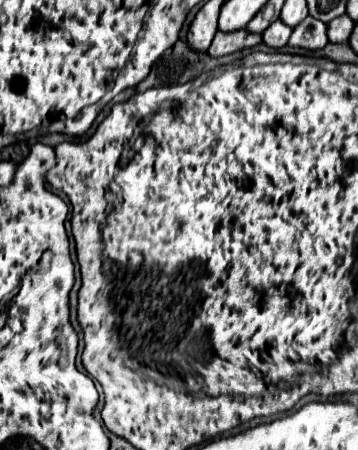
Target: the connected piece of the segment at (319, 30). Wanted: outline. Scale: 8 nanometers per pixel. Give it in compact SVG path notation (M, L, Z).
M306 16L292 32L290 46L308 48L308 50L320 50L328 44L328 24L320 24L320 20L312 20L312 16Z

